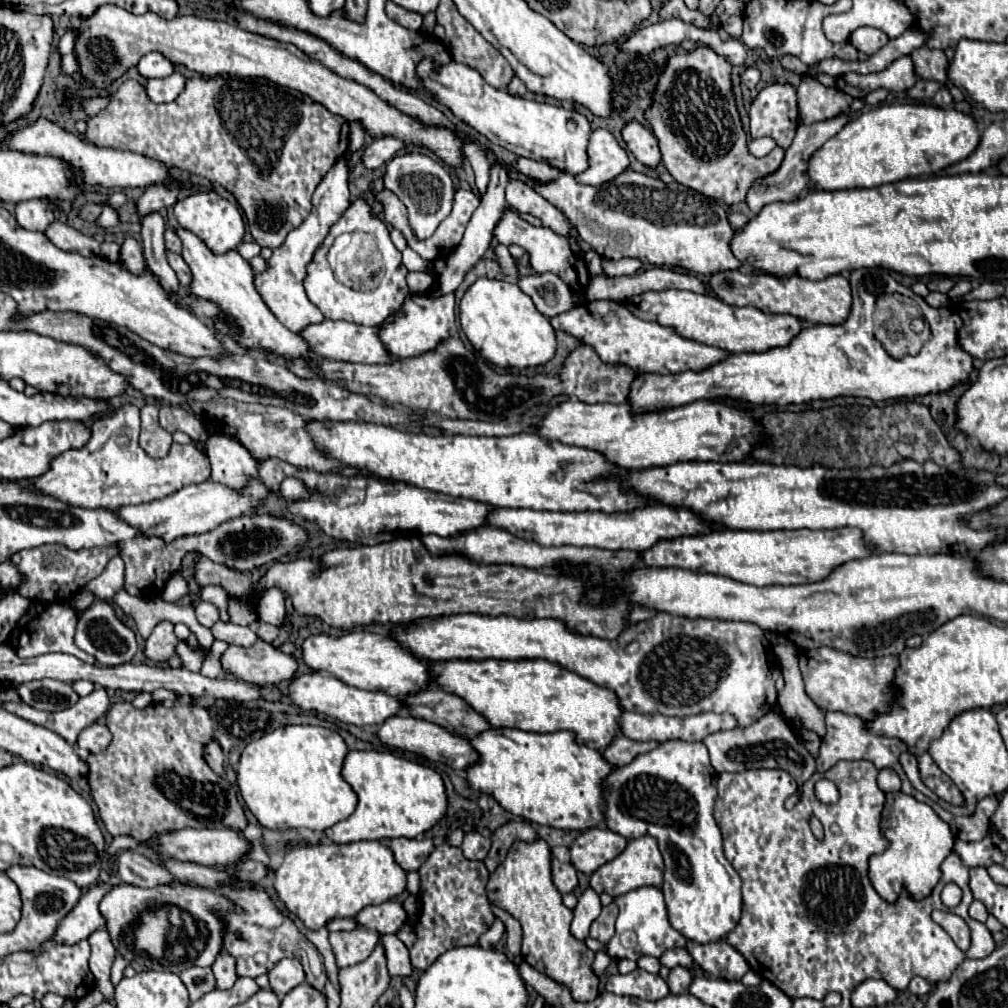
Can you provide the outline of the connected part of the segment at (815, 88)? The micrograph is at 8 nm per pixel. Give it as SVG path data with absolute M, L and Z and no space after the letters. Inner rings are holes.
M814 77L802 79L798 85L798 109L800 123L816 123L834 119L850 111L852 97L836 87L824 87Z

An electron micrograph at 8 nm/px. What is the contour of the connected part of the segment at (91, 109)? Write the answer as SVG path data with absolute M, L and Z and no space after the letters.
M106 95L106 97L94 97L94 99L82 99L80 101L80 107L82 107L82 111L88 115L88 117L94 117L94 115L98 115L102 109L106 109L106 105L110 103L110 95Z

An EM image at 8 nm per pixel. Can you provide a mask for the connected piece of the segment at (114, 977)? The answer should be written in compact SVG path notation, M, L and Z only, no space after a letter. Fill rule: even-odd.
M116 957L116 961L114 961L114 965L112 965L112 971L110 971L110 981L112 981L112 985L118 985L120 983L120 979L124 977L124 967L128 965L128 961L124 959L124 957Z

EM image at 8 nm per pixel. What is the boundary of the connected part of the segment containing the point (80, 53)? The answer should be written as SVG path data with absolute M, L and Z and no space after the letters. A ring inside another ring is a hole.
M106 5L100 7L90 19L78 21L78 39L76 39L76 57L80 61L80 71L88 77L96 87L106 87L122 77L132 65L136 65L146 53L160 51L176 65L186 65L204 75L236 75L236 77L264 77L282 87L296 89L314 101L328 107L332 113L342 115L346 121L362 121L366 131L374 137L394 135L406 143L422 145L432 149L440 159L448 165L462 165L462 139L454 135L454 131L444 127L426 127L424 123L402 115L398 109L382 103L368 87L354 83L350 79L342 79L334 75L328 67L322 67L316 59L310 59L306 53L298 51L298 47L274 39L266 39L262 35L254 35L238 25L226 21L210 21L194 15L174 17L172 21L156 15L130 15L120 7Z

